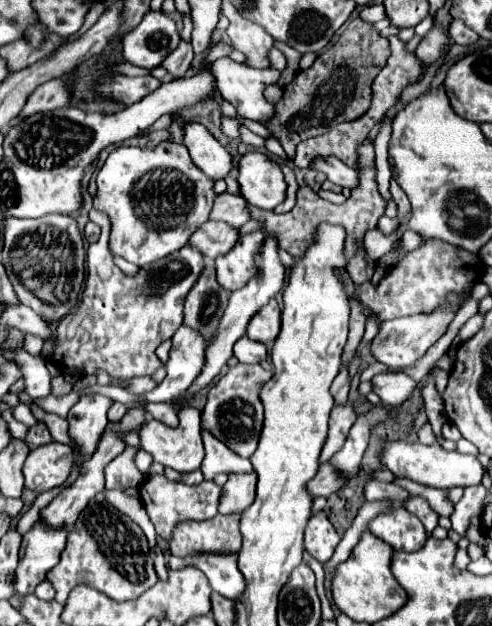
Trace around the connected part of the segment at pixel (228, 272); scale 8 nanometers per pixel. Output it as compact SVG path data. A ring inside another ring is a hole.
M263 232L255 234L245 234L239 238L239 242L227 252L225 256L219 256L215 260L215 270L217 270L217 282L233 292L239 290L247 284L249 276L255 276L255 264L253 264L253 254L259 250L259 244L265 240Z

